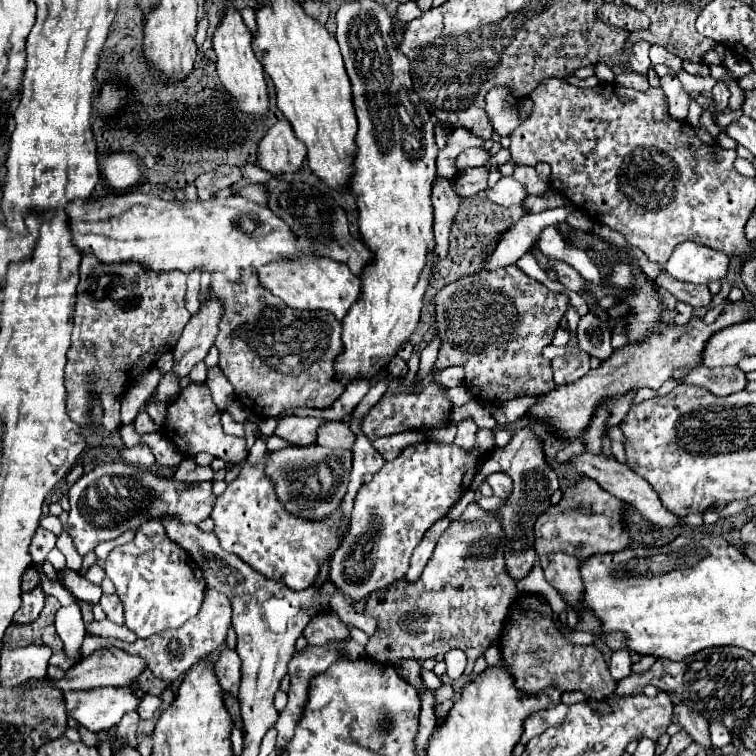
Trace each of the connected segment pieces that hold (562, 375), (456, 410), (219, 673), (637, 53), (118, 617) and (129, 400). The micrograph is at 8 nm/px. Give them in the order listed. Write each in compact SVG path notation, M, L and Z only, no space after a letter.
M582 351L576 357L558 357L552 361L552 371L556 385L574 383L590 371L590 355Z
M470 399L466 405L462 407L452 407L450 413L450 421L452 423L460 423L464 419L472 419L478 427L486 427L486 429L494 429L496 421L490 415L490 405L486 401L480 399Z
M226 649L220 659L214 663L216 677L226 693L232 693L238 697L240 681L242 681L242 661L234 649Z
M636 41L636 43L630 47L628 59L630 59L632 71L636 71L636 73L640 73L640 75L646 75L646 73L648 73L648 69L650 69L648 49L650 49L650 45L648 45L646 41Z
M104 593L102 599L100 599L100 605L102 605L102 609L104 609L104 613L110 621L119 625L125 622L124 605L120 603L120 599L116 595L106 595Z
M152 367L152 369L146 369L144 377L140 377L140 381L136 381L136 385L132 385L130 393L122 401L122 425L132 423L132 419L138 415L138 409L156 389L160 377L162 377L160 371L156 367Z

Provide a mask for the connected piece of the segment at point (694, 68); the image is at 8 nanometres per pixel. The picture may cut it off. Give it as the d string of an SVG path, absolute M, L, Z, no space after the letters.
M682 61L682 69L688 71L690 75L708 77L708 65L706 65L706 63L690 63L690 61Z

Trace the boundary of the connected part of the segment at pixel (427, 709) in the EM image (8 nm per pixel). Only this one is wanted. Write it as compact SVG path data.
M424 691L422 699L422 711L420 711L420 727L416 733L416 745L414 745L414 755L420 755L426 745L428 739L432 735L432 731L436 729L436 717L434 717L434 707L432 707L432 691Z

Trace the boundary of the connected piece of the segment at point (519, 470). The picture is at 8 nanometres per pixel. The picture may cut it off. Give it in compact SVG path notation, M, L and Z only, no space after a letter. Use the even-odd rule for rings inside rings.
M524 427L518 433L514 433L510 443L504 449L490 451L482 465L484 465L484 469L508 473L512 477L512 481L514 481L514 491L512 491L512 495L508 497L506 505L500 511L486 513L476 503L470 503L466 507L466 511L460 515L460 519L462 521L474 521L480 515L500 515L500 517L504 517L504 533L508 537L506 539L506 549L504 549L504 563L506 563L508 575L514 581L520 581L532 571L532 567L536 563L532 521L536 521L536 517L550 507L550 497L552 497L554 491L558 491L558 477L548 467L548 463L544 459L544 451L542 451L542 441L534 437L530 427Z

